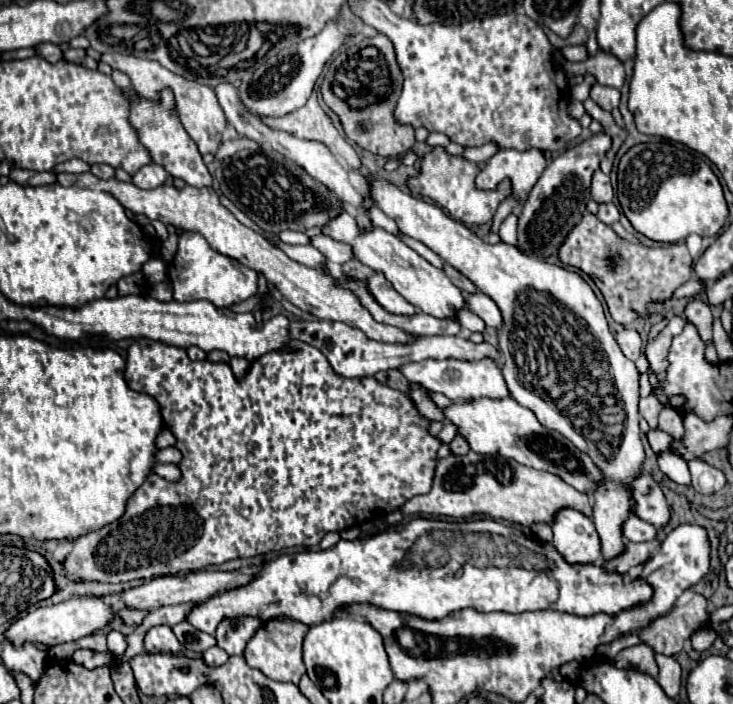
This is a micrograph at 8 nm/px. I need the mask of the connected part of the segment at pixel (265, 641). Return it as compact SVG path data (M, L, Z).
M272 618L272 620L266 620L256 630L256 634L248 640L246 650L244 650L244 658L246 658L248 666L258 668L270 680L298 684L300 676L306 672L304 662L302 662L302 640L304 640L306 632L308 632L308 626L298 622L298 620L294 620L294 618Z

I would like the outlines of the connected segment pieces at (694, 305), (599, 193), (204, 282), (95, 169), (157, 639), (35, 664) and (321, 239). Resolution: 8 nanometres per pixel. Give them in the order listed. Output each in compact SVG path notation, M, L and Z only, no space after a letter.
M692 300L684 312L688 316L688 322L698 326L702 332L712 326L712 312L704 300Z
M596 170L594 176L592 176L592 198L602 204L602 202L612 202L612 184L610 184L610 178L602 172L602 170Z
M182 232L176 252L176 266L170 268L170 280L174 300L210 300L216 308L242 302L256 294L258 278L256 272L230 256L216 252L208 240L198 232Z
M92 164L92 166L90 166L90 172L92 172L94 176L98 176L100 180L108 180L108 178L114 176L114 168L108 166L108 164Z
M154 626L144 636L146 652L180 652L182 646L178 644L170 626Z
M24 642L20 648L14 644L6 644L2 650L2 662L14 672L24 672L32 678L32 682L38 682L38 676L42 676L42 668L48 664L48 654L42 648L36 648L32 642Z
M322 234L320 236L312 236L312 246L316 246L318 250L322 250L322 254L327 259L327 268L330 275L336 279L342 276L342 264L354 258L348 244L330 240L330 238L322 236Z

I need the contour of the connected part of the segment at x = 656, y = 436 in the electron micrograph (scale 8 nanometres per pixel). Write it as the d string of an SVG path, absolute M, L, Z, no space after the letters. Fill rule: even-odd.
M648 430L648 442L650 442L650 446L652 446L652 450L654 452L660 452L660 450L670 450L670 442L674 442L670 436L666 436L666 432L662 432L662 430Z

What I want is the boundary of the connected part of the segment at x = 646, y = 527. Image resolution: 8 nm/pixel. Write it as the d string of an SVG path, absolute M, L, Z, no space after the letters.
M628 516L626 522L622 524L622 536L630 542L646 542L656 538L656 528L638 516Z

